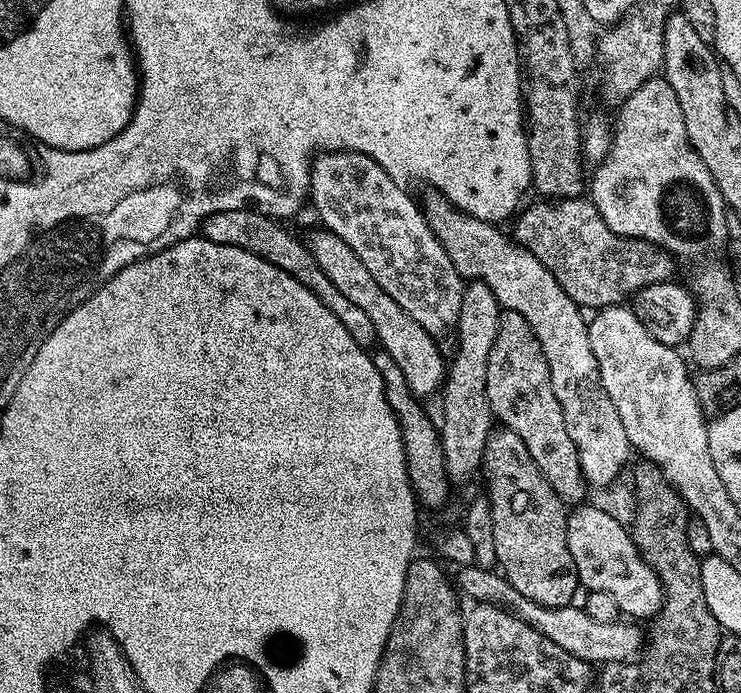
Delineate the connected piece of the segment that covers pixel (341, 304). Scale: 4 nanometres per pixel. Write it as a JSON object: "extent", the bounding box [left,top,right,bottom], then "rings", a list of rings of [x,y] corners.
{"extent":[202,207,377,350],"rings":[[[250,207],[242,210],[222,210],[222,214],[214,214],[203,220],[202,236],[203,239],[218,242],[222,246],[238,246],[250,250],[254,254],[258,254],[258,258],[286,270],[286,274],[290,274],[295,280],[302,282],[302,286],[310,289],[324,303],[326,310],[330,310],[330,314],[334,314],[334,318],[338,318],[338,322],[342,322],[342,326],[346,326],[350,338],[354,338],[354,342],[358,342],[358,346],[368,350],[377,343],[374,322],[370,322],[370,317],[359,306],[354,306],[354,302],[350,302],[350,298],[344,297],[338,291],[338,286],[334,286],[334,282],[330,282],[330,278],[326,278],[326,274],[322,274],[307,243],[303,239],[299,240],[298,237],[291,236],[273,217],[265,216],[264,213],[257,212],[256,209]]]}

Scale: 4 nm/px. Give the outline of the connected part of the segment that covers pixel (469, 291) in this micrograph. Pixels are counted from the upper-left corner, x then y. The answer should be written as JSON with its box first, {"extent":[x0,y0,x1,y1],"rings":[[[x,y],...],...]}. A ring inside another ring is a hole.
{"extent":[439,280,501,486],"rings":[[[482,280],[471,281],[461,291],[460,317],[455,327],[460,337],[458,358],[451,360],[446,368],[446,379],[442,385],[446,426],[439,430],[445,474],[456,486],[466,483],[475,472],[477,475],[481,471],[486,442],[494,431],[492,407],[486,394],[486,366],[490,362],[490,350],[494,350],[501,311],[494,291]]]}

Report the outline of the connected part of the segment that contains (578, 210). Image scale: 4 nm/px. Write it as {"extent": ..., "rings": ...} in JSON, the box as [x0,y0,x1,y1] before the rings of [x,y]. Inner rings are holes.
{"extent":[514,199,677,310],"rings":[[[591,199],[540,203],[544,204],[525,207],[515,217],[514,239],[548,268],[558,286],[562,286],[562,290],[566,290],[569,298],[581,309],[599,310],[623,305],[642,289],[669,283],[675,277],[672,275],[676,272],[677,261],[665,248],[614,234],[614,230],[602,222],[602,214],[598,214],[598,206],[594,206]]]}

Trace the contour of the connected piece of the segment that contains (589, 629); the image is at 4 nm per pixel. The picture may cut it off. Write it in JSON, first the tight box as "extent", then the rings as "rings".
{"extent":[459,566,646,666],"rings":[[[464,566],[459,569],[459,572],[459,591],[463,595],[465,592],[470,598],[469,601],[478,604],[495,604],[508,609],[515,616],[525,620],[531,628],[538,630],[546,638],[550,638],[550,642],[562,646],[562,650],[574,654],[574,658],[587,660],[593,666],[631,661],[646,643],[645,633],[643,631],[640,633],[636,629],[639,627],[635,623],[617,622],[611,624],[610,622],[594,622],[594,618],[590,618],[590,614],[586,614],[582,609],[571,607],[543,608],[534,602],[530,602],[530,598],[518,594],[518,590],[514,590],[514,586],[510,586],[510,582],[503,574],[493,574],[487,568]]]}

